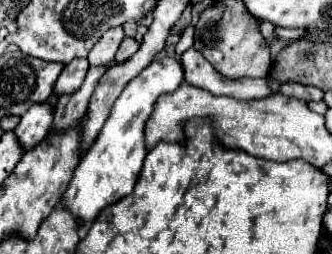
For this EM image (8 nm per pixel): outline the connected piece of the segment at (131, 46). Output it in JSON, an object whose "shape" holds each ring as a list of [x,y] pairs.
{"shape":[[[124,38],[122,40],[122,44],[120,44],[120,50],[116,52],[116,62],[120,64],[120,62],[126,62],[130,56],[134,56],[136,52],[138,52],[138,48],[140,48],[140,44],[134,40],[134,38]]]}

